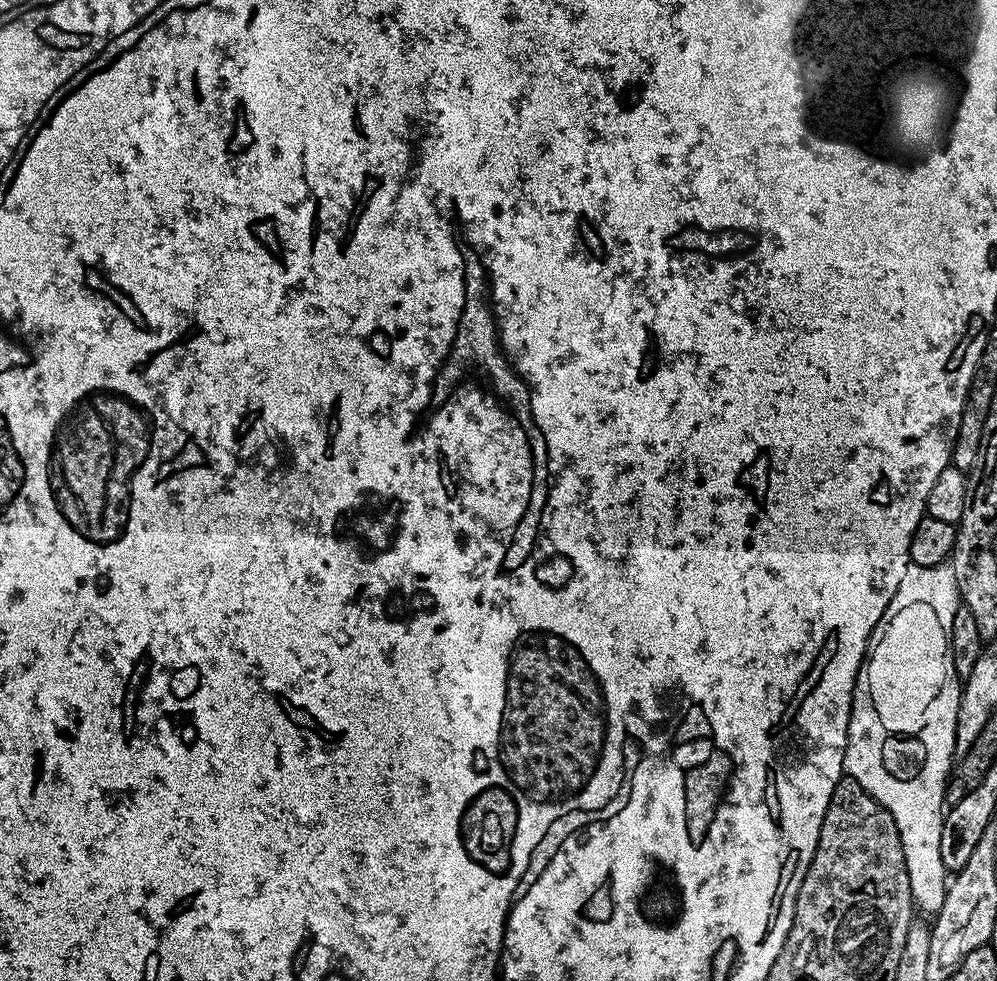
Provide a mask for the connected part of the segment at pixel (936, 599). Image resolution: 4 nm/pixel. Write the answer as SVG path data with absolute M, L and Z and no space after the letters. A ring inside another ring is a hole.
M951 563L934 566L912 564L906 574L902 574L902 582L890 606L886 606L876 629L872 631L866 663L856 676L844 751L846 775L854 778L854 782L858 782L858 786L862 786L862 790L871 794L894 818L902 838L906 874L910 874L912 903L919 911L921 908L929 914L942 910L949 886L940 847L945 814L944 791L954 768L955 722L958 721L962 680L954 670L948 632L961 604Z

